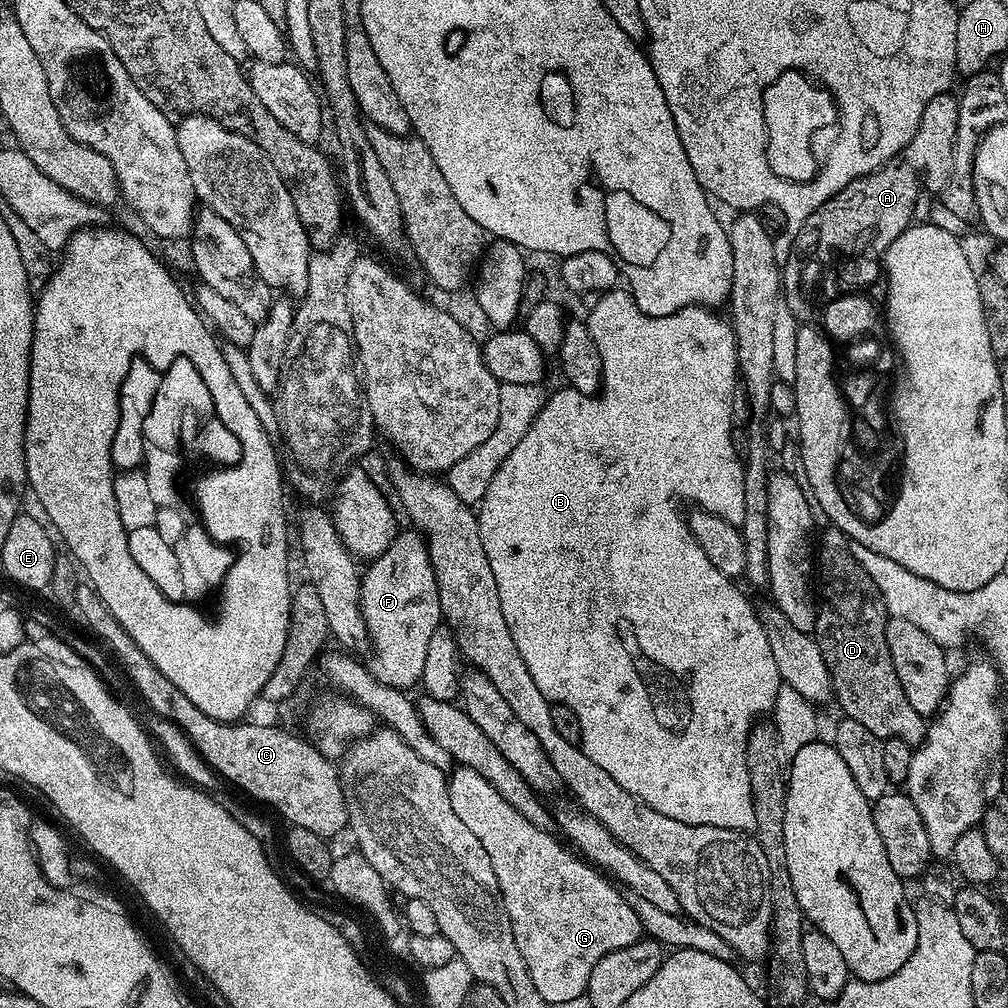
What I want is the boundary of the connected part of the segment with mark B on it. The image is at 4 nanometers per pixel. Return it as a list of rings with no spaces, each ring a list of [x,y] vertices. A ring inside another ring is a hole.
[[[627,290],[603,293],[589,312],[592,313],[586,316],[586,323],[590,338],[594,338],[602,358],[602,383],[598,395],[587,396],[567,386],[561,387],[561,392],[553,396],[551,393],[530,430],[526,430],[522,442],[510,450],[510,458],[506,458],[506,462],[498,466],[498,474],[490,478],[490,486],[486,486],[486,494],[476,512],[482,550],[486,550],[486,558],[490,558],[490,570],[498,586],[498,602],[502,602],[502,618],[506,618],[506,626],[510,626],[514,634],[518,654],[522,654],[522,662],[526,662],[534,686],[538,686],[552,704],[565,704],[578,714],[580,747],[590,762],[602,766],[602,770],[606,770],[622,790],[634,794],[643,804],[658,810],[658,814],[666,814],[666,818],[751,833],[754,829],[754,802],[744,751],[760,708],[772,706],[775,698],[772,692],[764,696],[764,688],[760,688],[760,696],[756,696],[748,684],[740,688],[740,648],[728,648],[728,656],[724,656],[724,648],[720,648],[720,636],[724,636],[724,632],[712,632],[712,644],[716,644],[716,648],[708,648],[708,628],[724,628],[724,624],[708,624],[708,576],[712,576],[714,566],[710,566],[710,558],[706,558],[702,546],[692,539],[688,521],[682,512],[680,516],[678,508],[682,502],[692,502],[692,505],[730,524],[738,526],[744,520],[744,466],[732,442],[734,396],[738,394],[739,379],[732,325],[725,317],[723,320],[716,316],[720,314],[715,311],[699,306],[683,308],[669,316],[647,316],[638,310]]]

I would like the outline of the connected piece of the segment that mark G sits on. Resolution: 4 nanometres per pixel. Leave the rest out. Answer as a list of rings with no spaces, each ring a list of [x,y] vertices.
[[[463,766],[453,767],[448,776],[448,793],[454,814],[462,818],[470,834],[474,834],[486,854],[490,854],[490,866],[494,866],[494,878],[498,878],[500,893],[510,914],[514,942],[518,942],[518,950],[526,962],[526,970],[538,994],[542,994],[549,1006],[585,995],[594,966],[598,966],[606,954],[622,950],[642,939],[640,919],[632,909],[631,899],[605,873],[576,855],[555,835],[552,837],[551,831],[539,828],[518,814],[476,770]]]

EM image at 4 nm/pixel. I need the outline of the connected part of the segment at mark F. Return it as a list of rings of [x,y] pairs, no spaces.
[[[401,531],[394,542],[390,542],[387,550],[363,569],[360,578],[360,609],[364,615],[371,651],[376,651],[376,657],[370,663],[372,675],[386,686],[412,690],[412,687],[420,684],[422,666],[426,666],[426,650],[430,646],[430,638],[434,638],[434,630],[441,627],[442,617],[438,578],[430,562],[427,543],[419,532],[407,531]]]

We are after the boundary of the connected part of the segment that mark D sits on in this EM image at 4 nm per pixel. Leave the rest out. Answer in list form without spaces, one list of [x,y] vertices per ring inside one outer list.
[[[825,527],[818,536],[814,564],[818,569],[814,635],[822,658],[826,658],[826,670],[830,670],[832,694],[839,711],[847,719],[862,722],[862,726],[882,742],[900,738],[911,746],[919,746],[927,732],[925,717],[910,706],[906,690],[902,690],[902,682],[898,682],[898,674],[894,674],[894,662],[884,637],[890,617],[884,610],[878,586],[874,586],[870,574],[862,570],[862,562],[854,558],[852,541],[847,534]]]

